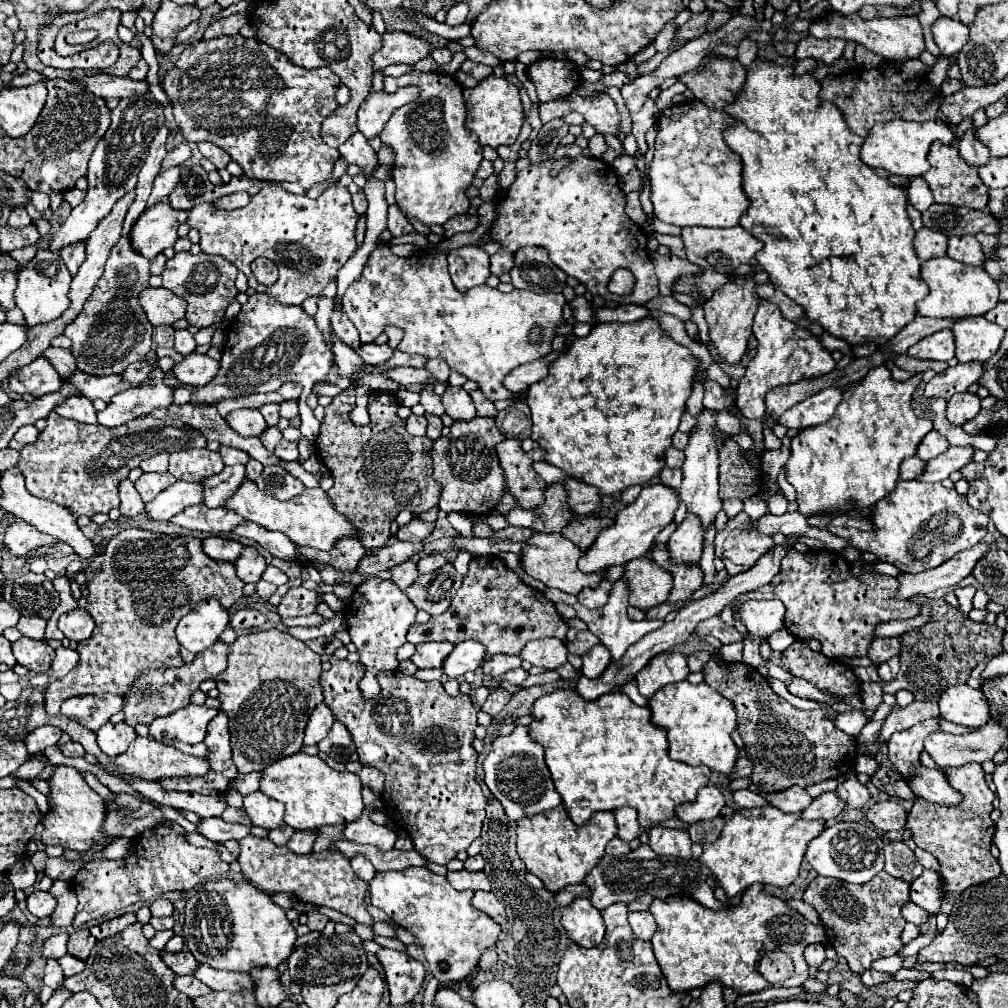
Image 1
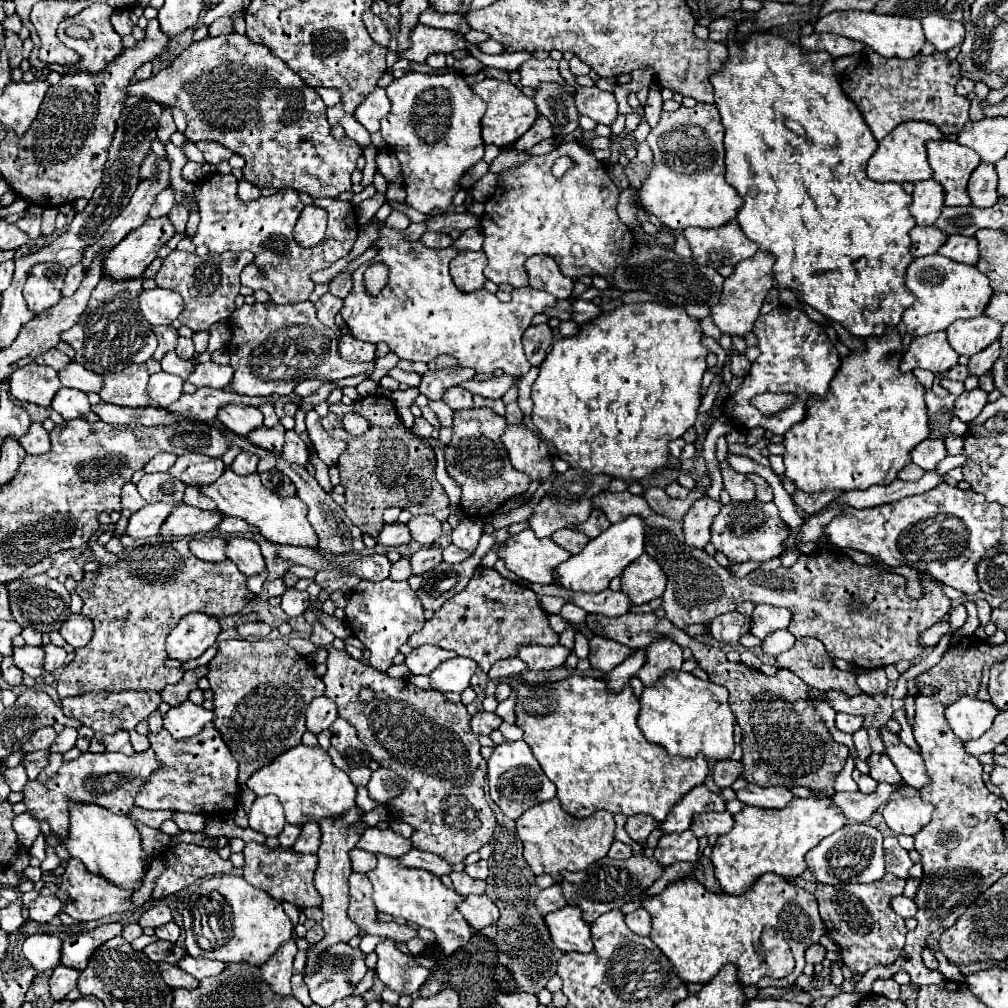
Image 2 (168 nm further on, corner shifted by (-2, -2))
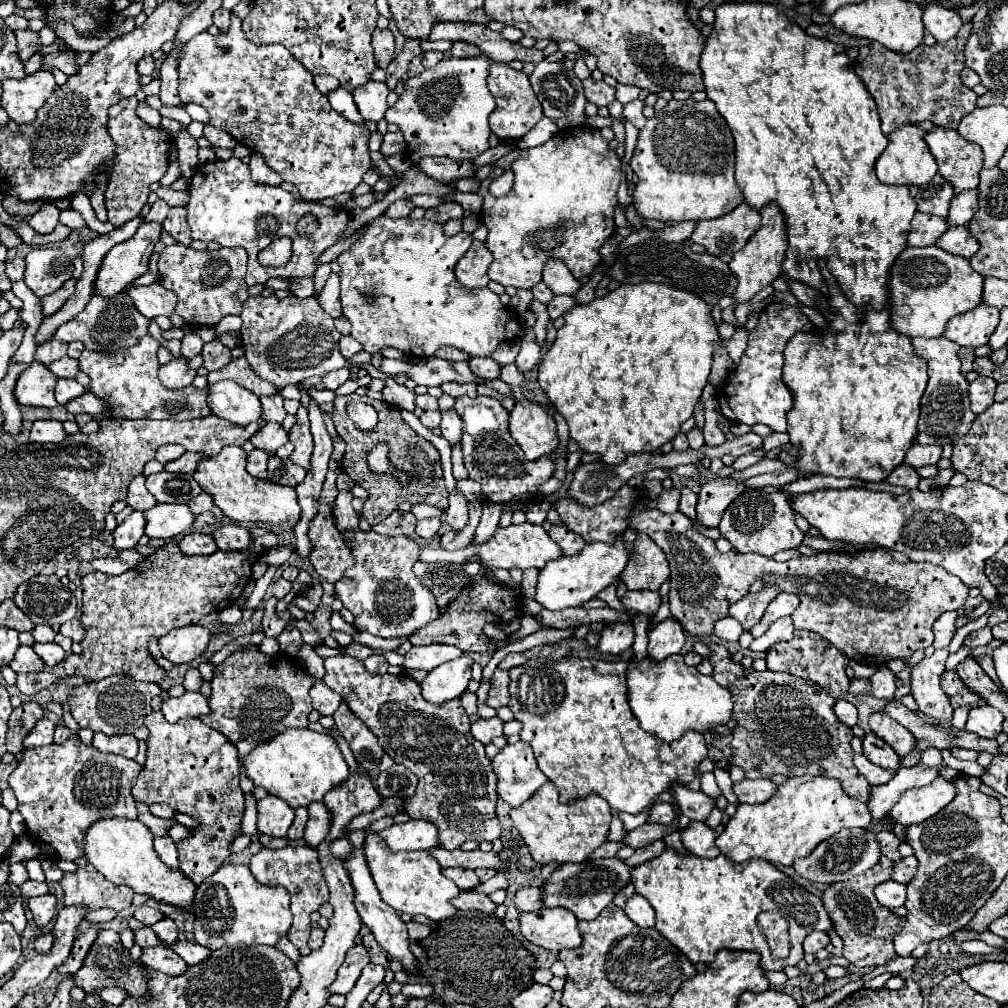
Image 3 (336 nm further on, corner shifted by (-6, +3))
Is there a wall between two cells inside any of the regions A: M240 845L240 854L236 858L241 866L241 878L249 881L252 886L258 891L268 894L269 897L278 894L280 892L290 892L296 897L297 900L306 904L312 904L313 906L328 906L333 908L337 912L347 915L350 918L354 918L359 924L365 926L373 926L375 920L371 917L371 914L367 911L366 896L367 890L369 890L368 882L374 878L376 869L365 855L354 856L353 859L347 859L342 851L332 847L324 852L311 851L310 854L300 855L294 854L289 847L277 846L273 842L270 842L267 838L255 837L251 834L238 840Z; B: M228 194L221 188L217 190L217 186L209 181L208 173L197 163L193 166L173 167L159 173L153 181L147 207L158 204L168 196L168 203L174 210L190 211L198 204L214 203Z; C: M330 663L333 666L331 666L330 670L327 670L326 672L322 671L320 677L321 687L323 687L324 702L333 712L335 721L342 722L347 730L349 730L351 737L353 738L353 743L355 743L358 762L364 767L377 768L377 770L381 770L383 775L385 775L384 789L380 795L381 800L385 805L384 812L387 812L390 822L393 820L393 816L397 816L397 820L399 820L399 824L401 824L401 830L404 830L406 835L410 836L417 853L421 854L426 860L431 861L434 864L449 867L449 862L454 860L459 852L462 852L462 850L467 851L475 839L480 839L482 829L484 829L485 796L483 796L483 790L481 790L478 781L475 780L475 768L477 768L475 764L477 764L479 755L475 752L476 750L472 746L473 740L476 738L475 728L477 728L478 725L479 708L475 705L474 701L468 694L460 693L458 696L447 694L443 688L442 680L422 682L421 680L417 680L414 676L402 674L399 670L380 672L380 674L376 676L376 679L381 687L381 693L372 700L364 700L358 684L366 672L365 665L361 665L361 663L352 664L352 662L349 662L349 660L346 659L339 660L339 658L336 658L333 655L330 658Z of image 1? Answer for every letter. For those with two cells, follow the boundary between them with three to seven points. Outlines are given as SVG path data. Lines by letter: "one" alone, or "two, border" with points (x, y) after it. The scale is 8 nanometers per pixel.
A: two, border (350, 859), (349, 862), (352, 869), (367, 882)
B: two, border (180, 167), (178, 182), (168, 196)
C: one

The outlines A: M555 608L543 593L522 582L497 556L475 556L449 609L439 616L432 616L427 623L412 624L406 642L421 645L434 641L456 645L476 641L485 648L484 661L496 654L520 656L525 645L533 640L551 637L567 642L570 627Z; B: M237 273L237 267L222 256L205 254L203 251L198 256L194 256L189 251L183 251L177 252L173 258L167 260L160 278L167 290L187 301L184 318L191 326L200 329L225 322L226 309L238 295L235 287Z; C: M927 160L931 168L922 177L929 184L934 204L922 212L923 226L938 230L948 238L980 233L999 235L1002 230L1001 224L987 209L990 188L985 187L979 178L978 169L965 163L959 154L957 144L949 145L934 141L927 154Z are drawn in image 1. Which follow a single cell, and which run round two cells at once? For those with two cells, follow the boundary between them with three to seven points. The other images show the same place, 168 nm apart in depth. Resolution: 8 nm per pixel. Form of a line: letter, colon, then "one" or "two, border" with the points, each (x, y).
A: one
B: one
C: two, border (934, 203), (946, 203), (971, 207), (973, 209), (986, 208)

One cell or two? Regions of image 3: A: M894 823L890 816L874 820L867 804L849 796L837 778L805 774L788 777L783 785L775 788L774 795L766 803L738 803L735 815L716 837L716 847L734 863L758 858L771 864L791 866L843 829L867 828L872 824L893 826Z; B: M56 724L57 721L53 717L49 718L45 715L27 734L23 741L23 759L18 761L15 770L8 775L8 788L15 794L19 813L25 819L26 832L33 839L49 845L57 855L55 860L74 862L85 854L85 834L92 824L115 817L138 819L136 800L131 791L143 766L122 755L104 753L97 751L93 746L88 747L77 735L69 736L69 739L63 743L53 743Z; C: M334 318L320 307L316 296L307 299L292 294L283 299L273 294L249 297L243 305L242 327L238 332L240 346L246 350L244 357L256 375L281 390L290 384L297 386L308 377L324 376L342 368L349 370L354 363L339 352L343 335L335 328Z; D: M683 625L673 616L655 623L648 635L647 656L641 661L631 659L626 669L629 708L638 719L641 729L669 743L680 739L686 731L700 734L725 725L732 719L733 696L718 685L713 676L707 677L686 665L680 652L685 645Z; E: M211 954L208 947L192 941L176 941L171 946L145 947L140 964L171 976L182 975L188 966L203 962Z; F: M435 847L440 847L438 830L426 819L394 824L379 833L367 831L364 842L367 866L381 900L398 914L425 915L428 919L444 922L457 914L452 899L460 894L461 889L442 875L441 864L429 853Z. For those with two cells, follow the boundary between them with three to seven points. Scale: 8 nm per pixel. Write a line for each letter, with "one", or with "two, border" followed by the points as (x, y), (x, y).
A: one
B: two, border (53, 743), (38, 746), (24, 748)
C: one
D: two, border (679, 654), (670, 654), (657, 661), (647, 656)
E: two, border (169, 948), (179, 956), (188, 965)
F: two, border (378, 833), (377, 835), (392, 850), (428, 850)

